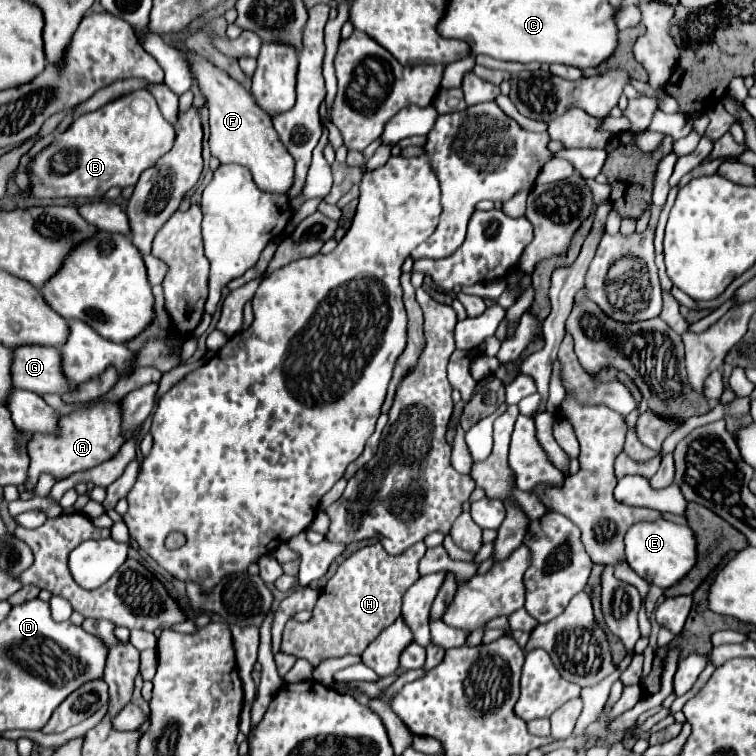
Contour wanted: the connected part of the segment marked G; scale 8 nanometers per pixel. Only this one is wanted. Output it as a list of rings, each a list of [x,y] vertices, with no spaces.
[[[15,346],[11,348],[11,380],[15,388],[35,394],[65,394],[69,382],[61,372],[61,354],[53,346]]]

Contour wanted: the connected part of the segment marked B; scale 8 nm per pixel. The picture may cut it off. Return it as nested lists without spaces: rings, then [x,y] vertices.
[[[145,90],[129,92],[125,96],[119,96],[111,102],[107,102],[103,108],[95,112],[81,114],[73,120],[73,124],[57,136],[47,148],[43,148],[33,160],[31,160],[31,196],[37,198],[101,198],[109,188],[119,186],[135,186],[141,172],[151,168],[159,156],[167,154],[175,142],[175,128],[163,118],[153,94]]]

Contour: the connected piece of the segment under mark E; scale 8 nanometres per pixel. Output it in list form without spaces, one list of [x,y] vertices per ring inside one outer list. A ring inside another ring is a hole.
[[[669,520],[635,522],[625,534],[625,558],[627,564],[649,584],[669,588],[677,584],[695,564],[695,536],[689,526],[679,526]]]

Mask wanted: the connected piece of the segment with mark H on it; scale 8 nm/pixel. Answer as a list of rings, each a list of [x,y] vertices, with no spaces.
[[[379,542],[357,550],[339,566],[337,574],[327,582],[313,608],[311,620],[287,620],[281,652],[305,658],[313,666],[331,656],[361,654],[369,646],[369,642],[373,642],[381,634],[381,630],[385,630],[399,618],[403,594],[419,580],[417,564],[423,558],[425,550],[425,542],[419,542],[411,546],[411,550],[405,550],[397,556],[387,554],[383,546],[379,546]]]

